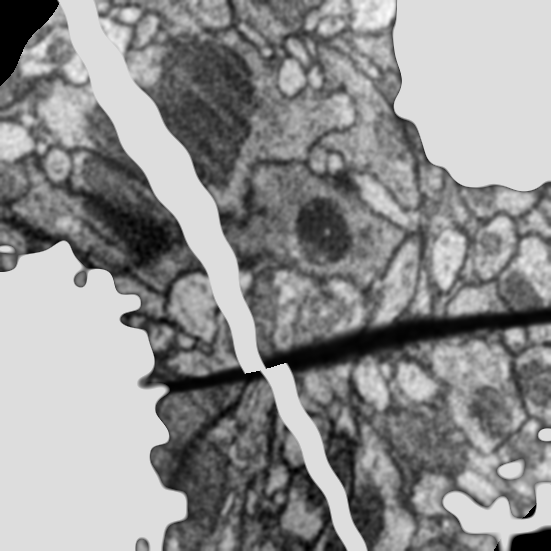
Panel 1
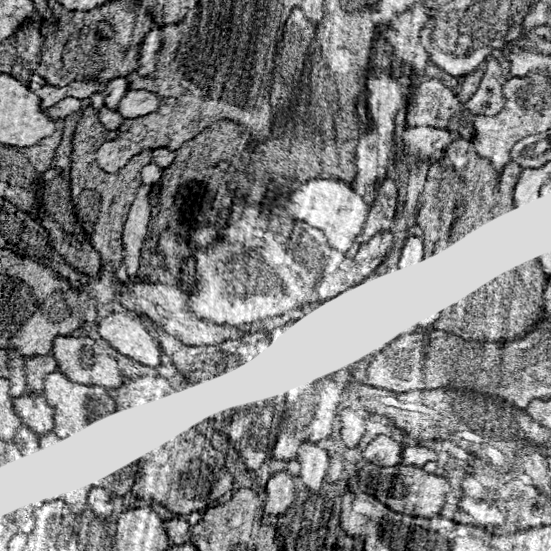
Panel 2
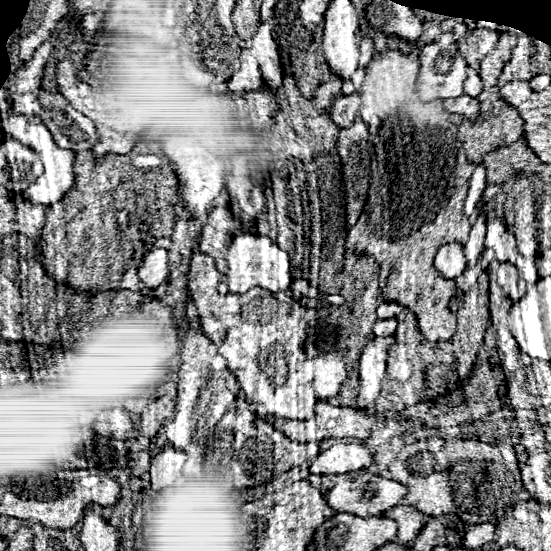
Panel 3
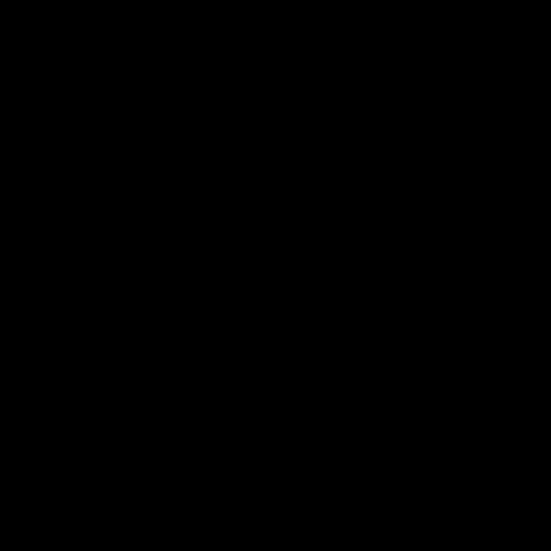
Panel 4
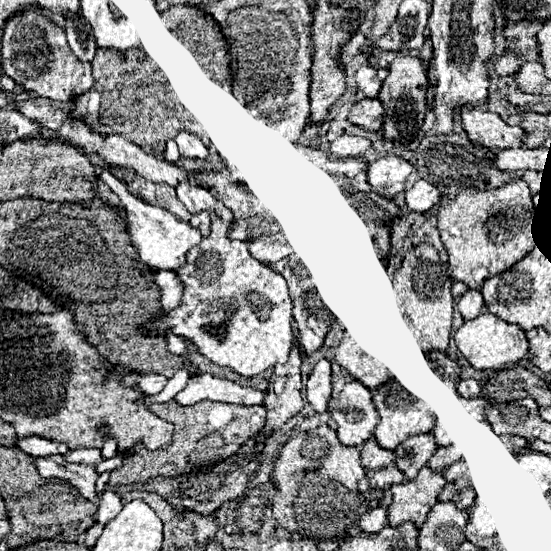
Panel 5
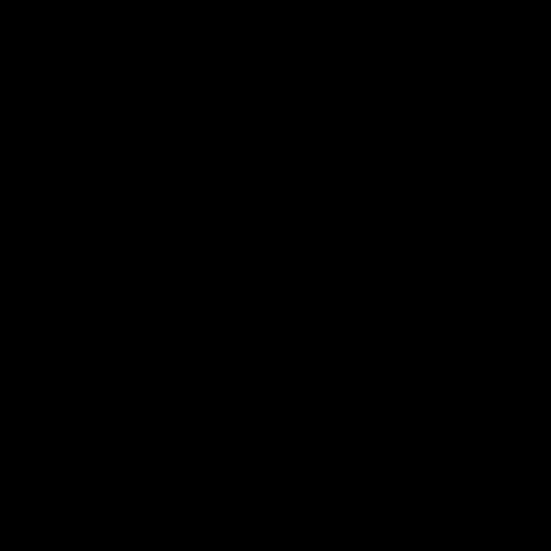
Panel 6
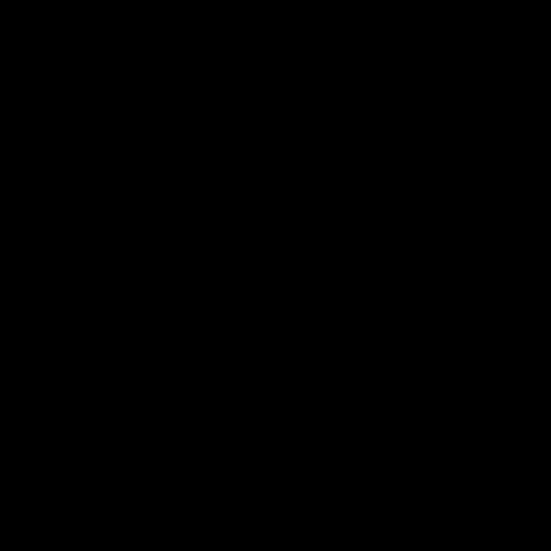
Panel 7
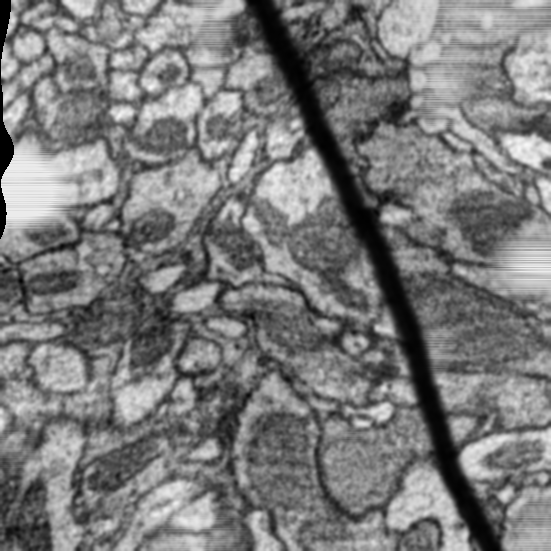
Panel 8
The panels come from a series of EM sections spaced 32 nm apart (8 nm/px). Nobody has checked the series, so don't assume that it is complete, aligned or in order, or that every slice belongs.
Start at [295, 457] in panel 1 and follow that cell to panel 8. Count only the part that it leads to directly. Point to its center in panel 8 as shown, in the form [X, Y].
[199, 356]

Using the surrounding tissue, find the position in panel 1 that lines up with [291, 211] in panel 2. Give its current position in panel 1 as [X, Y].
[249, 277]

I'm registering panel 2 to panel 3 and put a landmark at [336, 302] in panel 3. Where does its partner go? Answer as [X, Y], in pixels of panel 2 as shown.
[218, 168]

